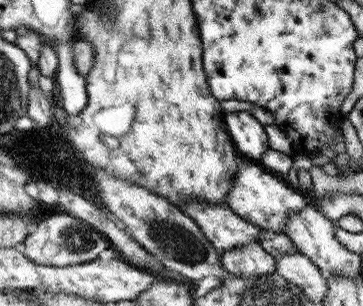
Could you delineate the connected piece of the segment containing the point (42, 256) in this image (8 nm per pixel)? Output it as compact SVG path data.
M54 214L43 219L32 228L30 238L23 244L22 249L36 264L40 266L75 266L85 262L91 262L99 258L99 254L105 249L111 248L99 231L83 219L66 214Z

